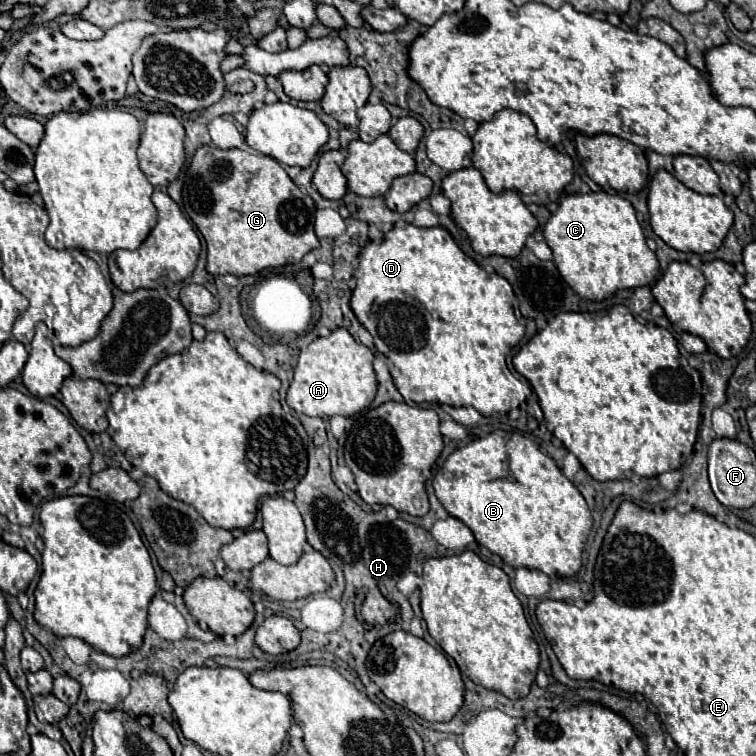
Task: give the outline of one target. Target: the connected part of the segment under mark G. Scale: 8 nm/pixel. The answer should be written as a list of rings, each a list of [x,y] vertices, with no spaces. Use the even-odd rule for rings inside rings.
[[[197,148],[185,176],[183,206],[207,244],[207,272],[213,276],[247,276],[269,266],[295,264],[301,262],[307,252],[319,246],[319,240],[313,232],[315,204],[311,196],[301,192],[299,186],[287,176],[283,166],[271,156],[239,148]]]

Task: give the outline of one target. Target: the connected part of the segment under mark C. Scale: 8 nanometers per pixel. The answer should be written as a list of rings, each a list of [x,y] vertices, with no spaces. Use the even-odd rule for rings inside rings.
[[[569,194],[559,202],[557,212],[543,228],[547,246],[553,250],[553,260],[571,286],[585,300],[603,300],[623,288],[639,288],[653,284],[659,274],[659,260],[645,244],[645,234],[637,222],[635,208],[629,200],[607,194]]]

